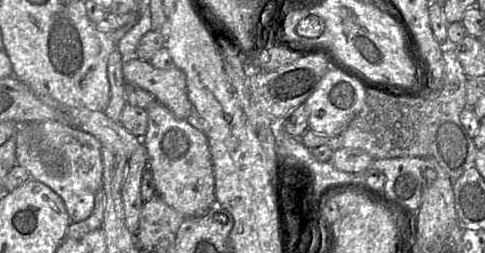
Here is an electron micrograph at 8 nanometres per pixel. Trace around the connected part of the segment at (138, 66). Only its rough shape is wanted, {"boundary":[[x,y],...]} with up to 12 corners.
{"boundary":[[127,58],[127,83],[186,119],[192,104],[183,71]]}

